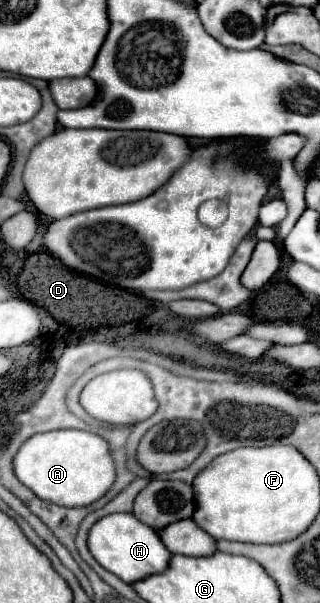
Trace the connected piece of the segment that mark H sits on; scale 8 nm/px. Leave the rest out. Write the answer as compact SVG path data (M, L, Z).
M111 513L99 519L89 531L87 547L93 559L101 563L101 567L107 567L107 571L119 575L119 579L125 583L135 583L153 573L161 573L171 559L171 553L161 543L159 533L143 525L131 513Z

